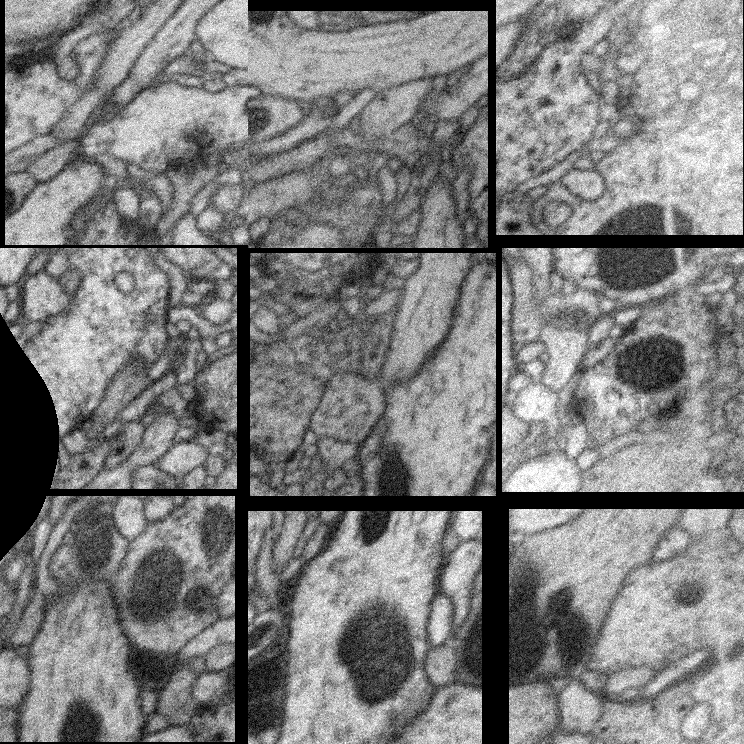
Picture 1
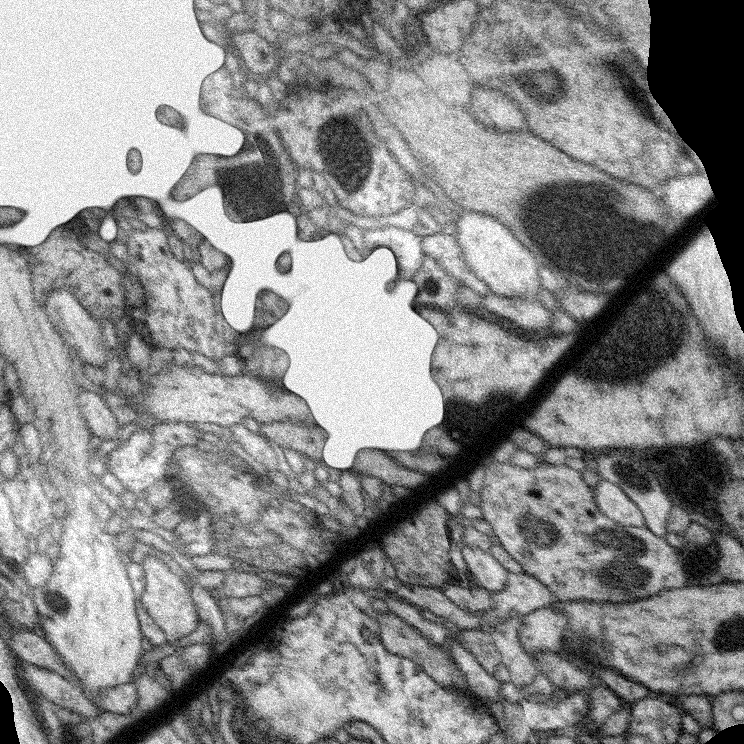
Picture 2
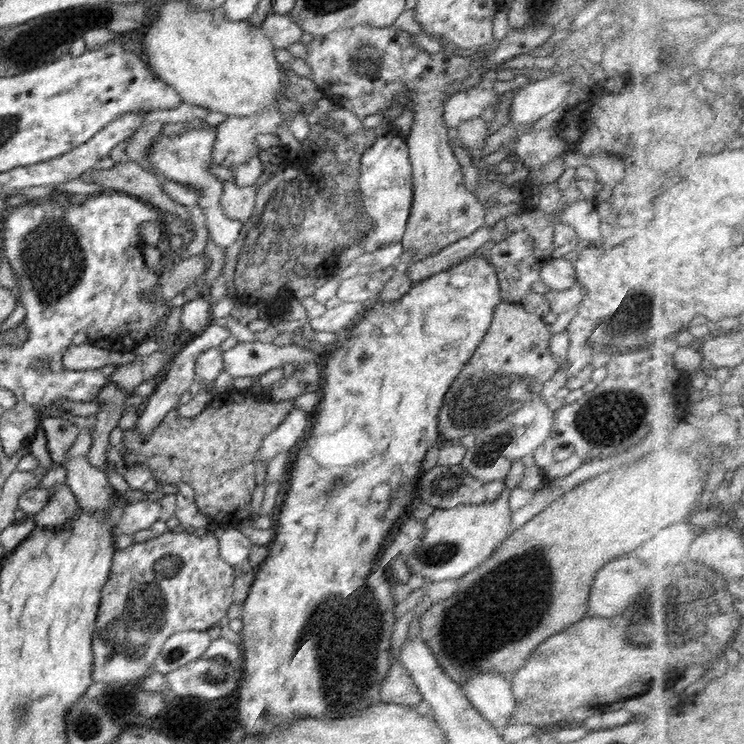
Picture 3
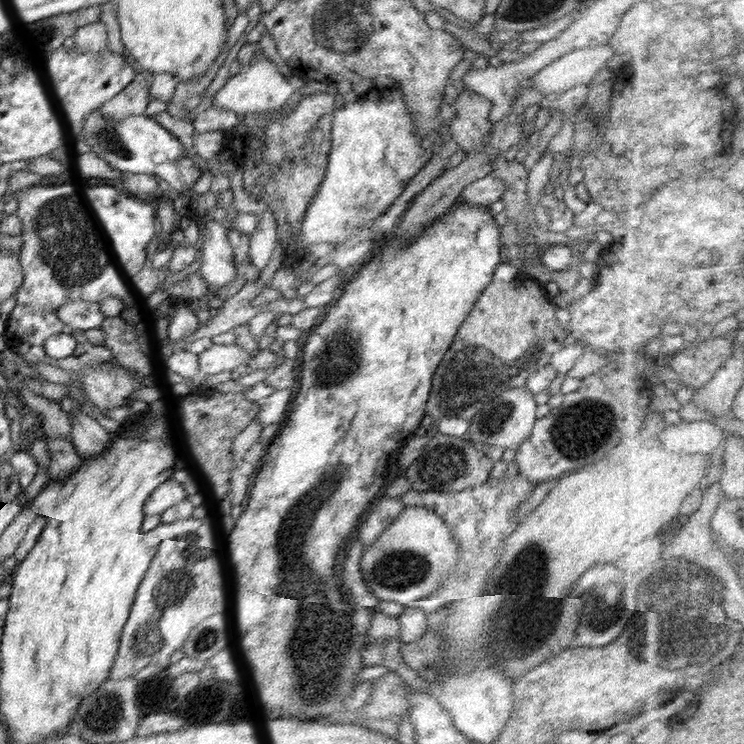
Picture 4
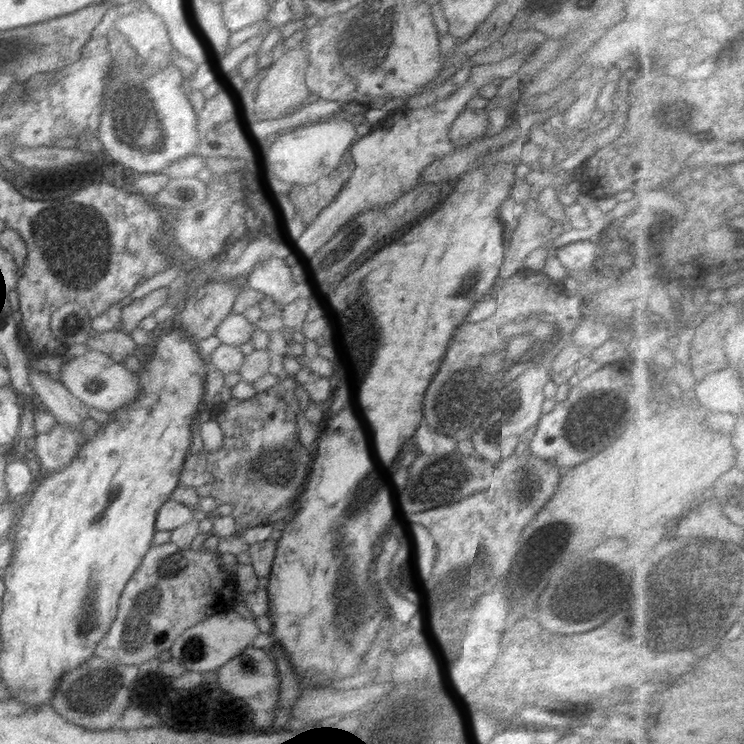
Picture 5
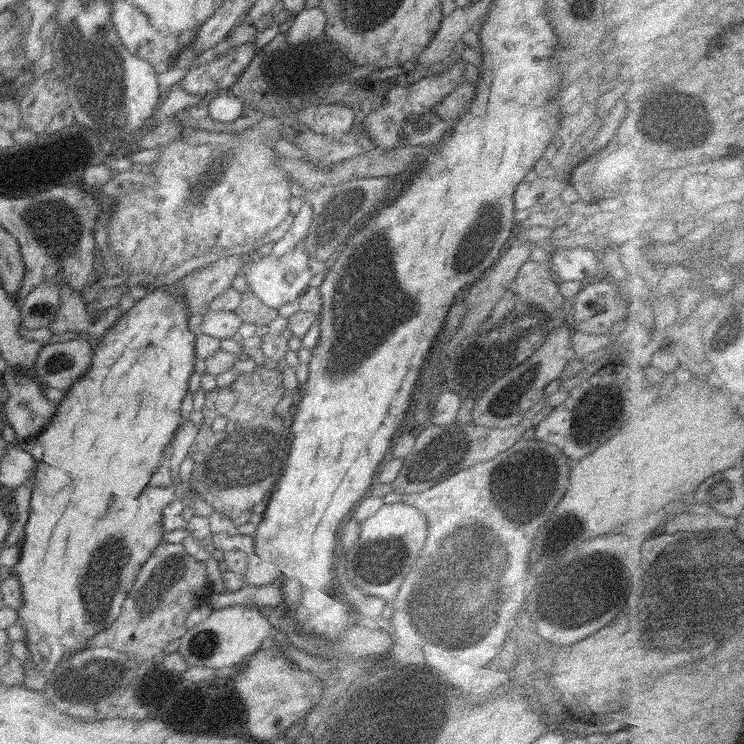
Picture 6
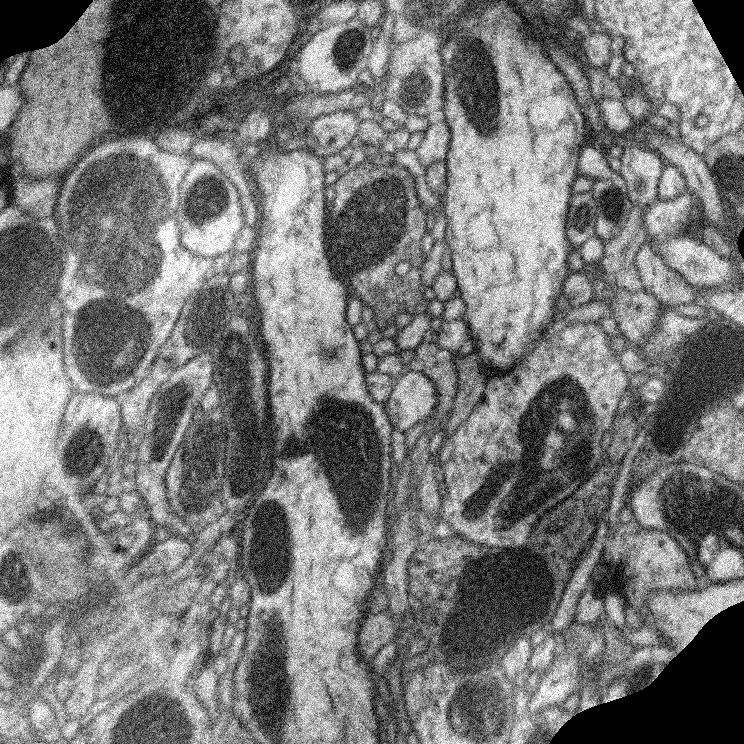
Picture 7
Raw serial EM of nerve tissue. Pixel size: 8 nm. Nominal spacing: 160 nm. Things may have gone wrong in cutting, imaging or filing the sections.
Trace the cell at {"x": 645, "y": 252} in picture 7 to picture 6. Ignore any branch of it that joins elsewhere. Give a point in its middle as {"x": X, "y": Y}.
{"x": 7, "y": 258}

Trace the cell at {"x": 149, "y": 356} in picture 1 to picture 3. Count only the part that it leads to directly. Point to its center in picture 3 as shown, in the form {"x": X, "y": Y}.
{"x": 80, "y": 264}

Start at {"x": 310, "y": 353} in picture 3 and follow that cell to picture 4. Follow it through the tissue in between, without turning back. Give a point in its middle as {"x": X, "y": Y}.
{"x": 225, "y": 358}

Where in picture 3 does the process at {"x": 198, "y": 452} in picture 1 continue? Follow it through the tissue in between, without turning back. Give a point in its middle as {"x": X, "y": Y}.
{"x": 138, "y": 516}

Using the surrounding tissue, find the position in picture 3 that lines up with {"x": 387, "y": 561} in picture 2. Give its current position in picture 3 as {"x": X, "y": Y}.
{"x": 188, "y": 405}

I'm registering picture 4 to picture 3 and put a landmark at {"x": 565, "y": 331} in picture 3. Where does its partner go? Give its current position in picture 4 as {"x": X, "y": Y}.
{"x": 556, "y": 317}

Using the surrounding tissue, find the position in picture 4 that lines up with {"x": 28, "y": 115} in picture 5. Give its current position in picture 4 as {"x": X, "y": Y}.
{"x": 38, "y": 108}

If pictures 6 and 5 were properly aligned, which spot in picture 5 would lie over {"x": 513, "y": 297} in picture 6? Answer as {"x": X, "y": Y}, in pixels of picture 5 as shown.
{"x": 514, "y": 298}

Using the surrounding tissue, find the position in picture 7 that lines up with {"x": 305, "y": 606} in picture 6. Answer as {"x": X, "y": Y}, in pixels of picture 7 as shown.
{"x": 277, "y": 123}

